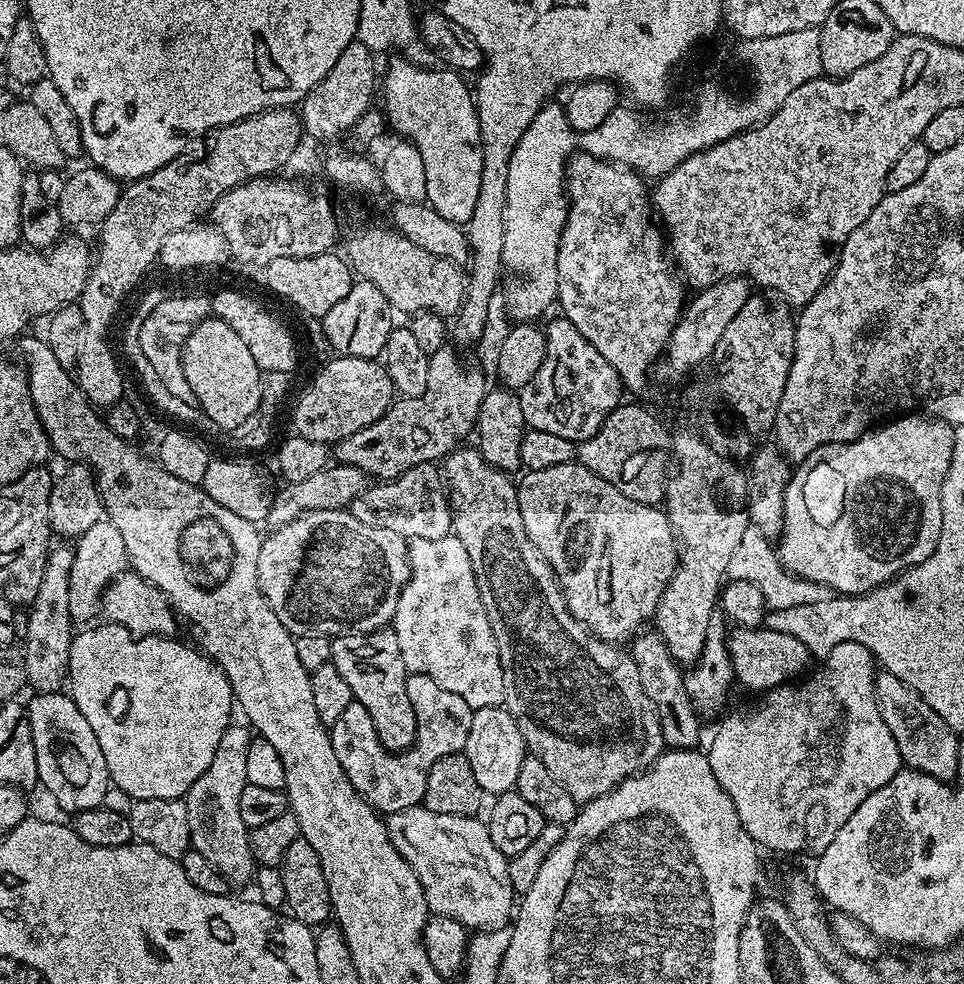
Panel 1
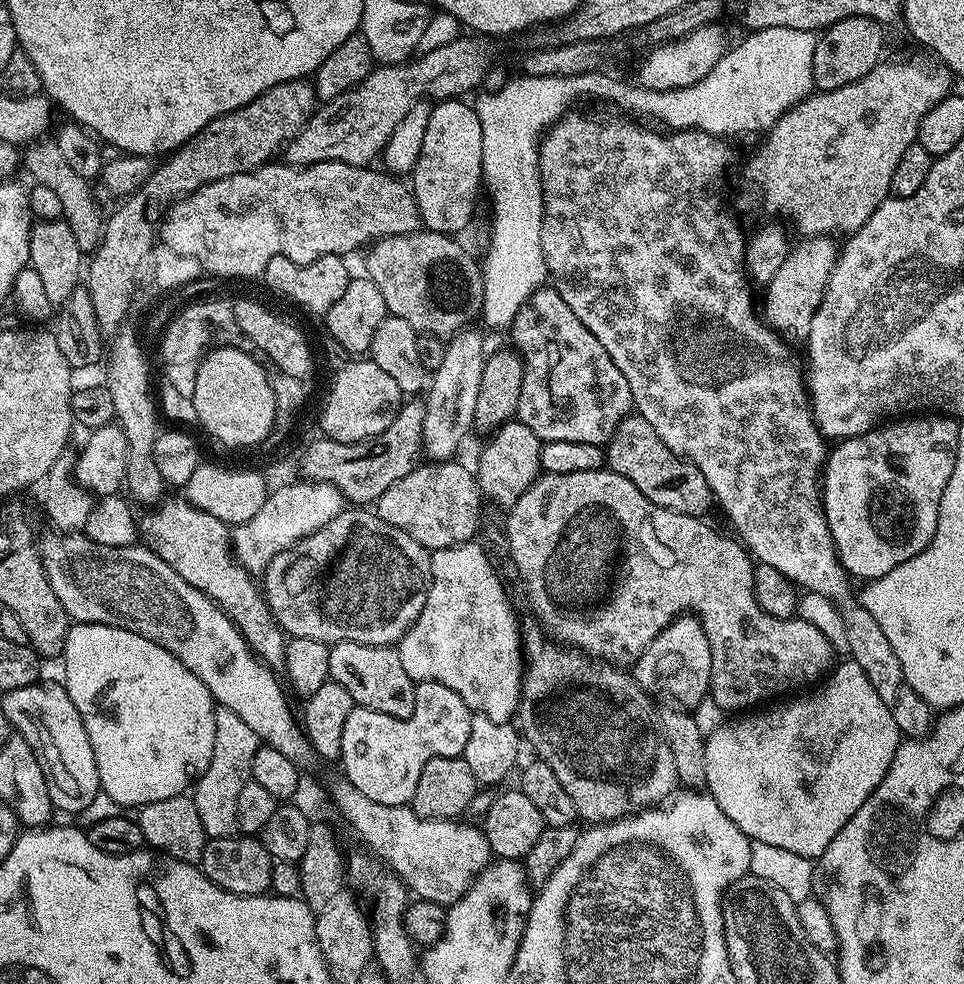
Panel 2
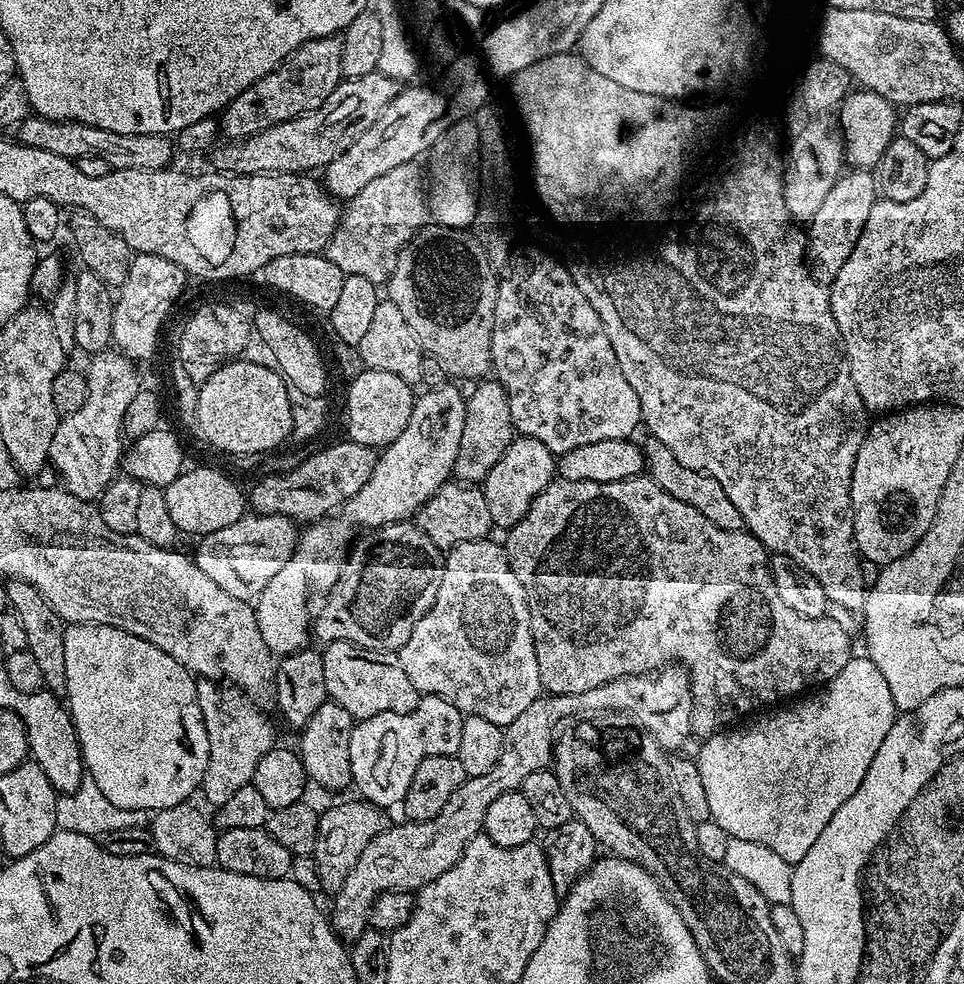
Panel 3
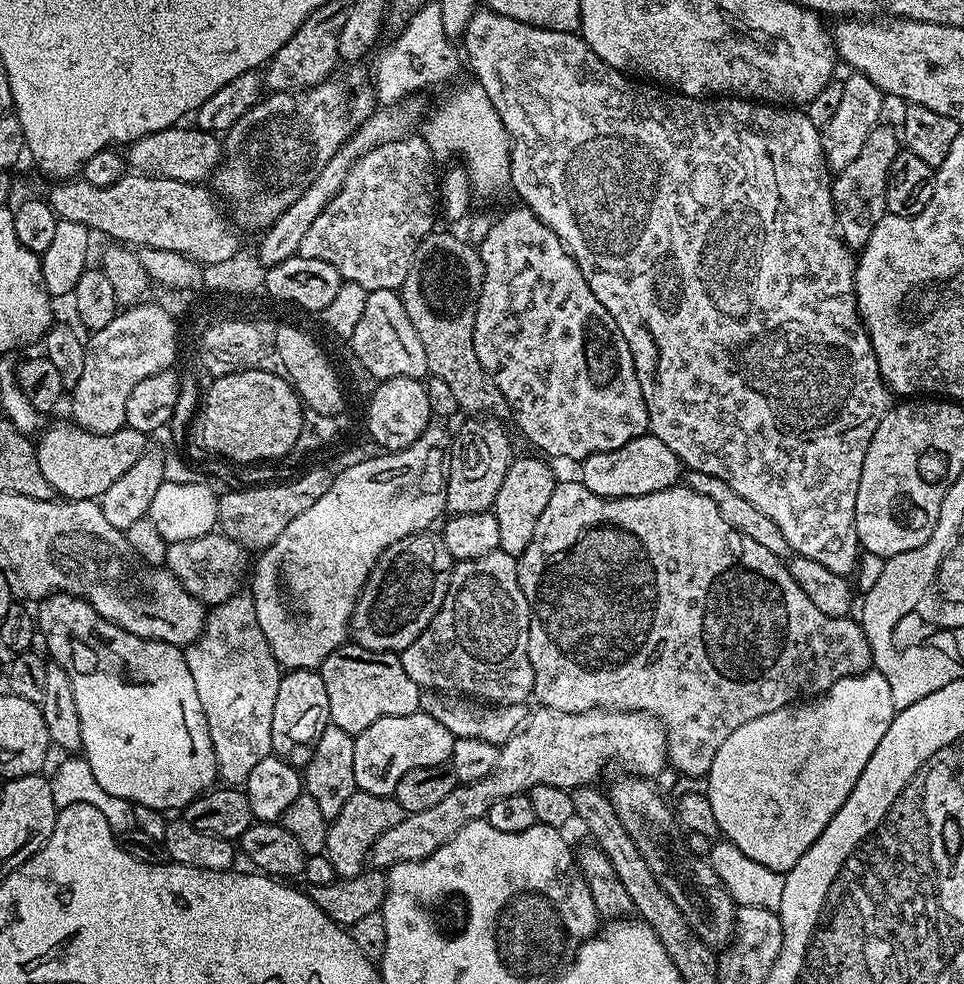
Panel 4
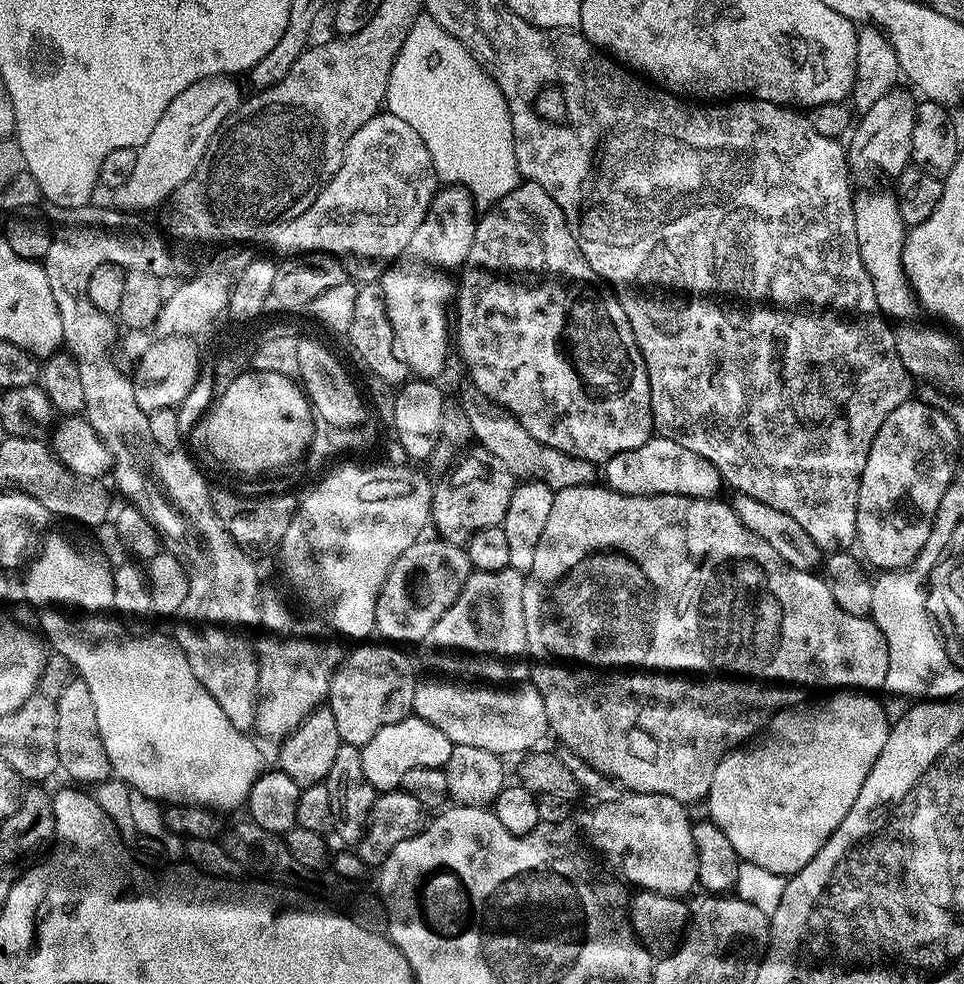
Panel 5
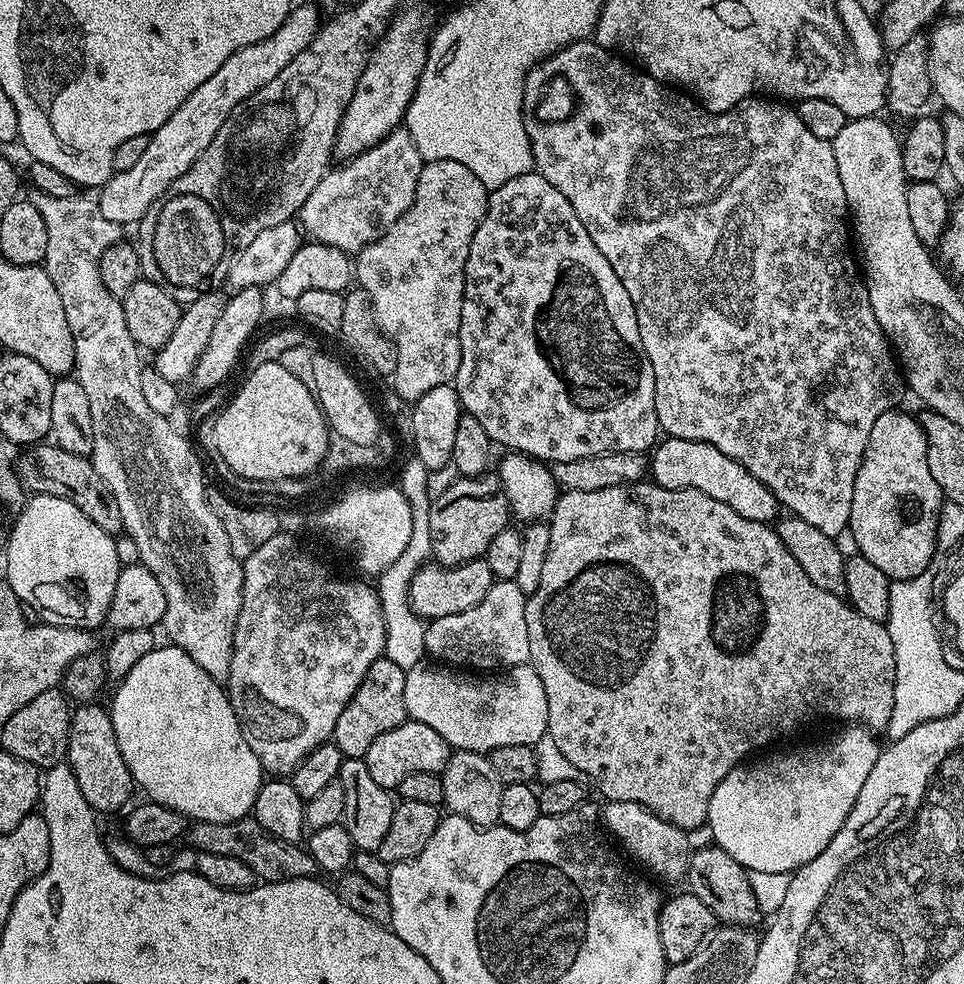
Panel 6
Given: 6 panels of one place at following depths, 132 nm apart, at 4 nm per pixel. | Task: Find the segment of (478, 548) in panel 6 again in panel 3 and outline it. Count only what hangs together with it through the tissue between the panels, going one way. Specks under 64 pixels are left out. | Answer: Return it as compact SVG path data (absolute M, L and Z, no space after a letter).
M485 378L466 396L466 426L462 429L462 443L458 446L458 458L452 471L457 481L479 485L494 470L498 458L506 454L506 446L514 439L514 429L510 418L510 398L506 390L495 378Z

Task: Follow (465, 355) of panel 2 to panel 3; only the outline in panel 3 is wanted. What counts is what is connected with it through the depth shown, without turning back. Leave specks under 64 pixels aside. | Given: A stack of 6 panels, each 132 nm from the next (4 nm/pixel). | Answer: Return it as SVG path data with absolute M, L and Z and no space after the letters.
M446 382L440 388L427 389L423 393L425 396L422 394L416 396L416 404L412 408L410 422L406 422L406 430L402 430L402 434L398 438L394 438L394 442L379 453L374 466L374 474L370 474L366 486L362 486L362 490L358 490L358 494L354 494L354 498L344 501L339 514L309 523L305 527L308 529L305 532L303 529L299 533L296 549L294 554L290 554L286 566L282 566L282 570L278 570L278 574L274 574L274 578L270 578L266 590L262 590L262 594L256 597L254 607L258 618L258 630L262 630L262 642L266 642L273 657L283 658L309 647L310 612L308 616L308 603L311 602L315 592L327 594L340 581L350 545L354 540L352 531L355 528L365 527L364 529L371 530L387 524L411 521L422 505L439 488L453 479L452 467L458 458L458 446L462 443L462 429L466 426L466 396L463 391L460 393L455 386L457 387L455 383Z

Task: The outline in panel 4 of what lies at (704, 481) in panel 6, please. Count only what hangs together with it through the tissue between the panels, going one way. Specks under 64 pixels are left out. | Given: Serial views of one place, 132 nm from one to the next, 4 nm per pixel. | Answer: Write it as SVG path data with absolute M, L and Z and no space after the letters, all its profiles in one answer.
M645 434L602 454L590 454L579 465L578 479L594 494L602 498L630 498L638 494L654 494L681 483L682 465L678 454L657 436Z

